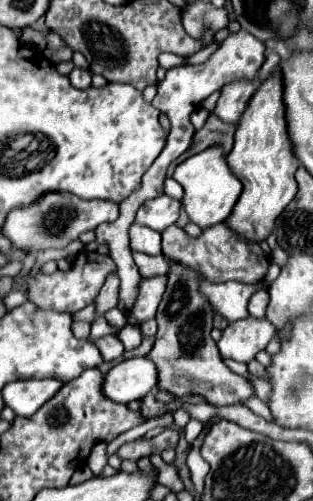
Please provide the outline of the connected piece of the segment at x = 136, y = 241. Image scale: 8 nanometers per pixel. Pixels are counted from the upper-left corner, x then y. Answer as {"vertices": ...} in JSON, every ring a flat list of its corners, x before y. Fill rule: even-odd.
{"vertices":[[133,224,133,228,129,230,129,236,131,236,131,250,139,250,151,256,161,254,161,234,159,232]]}

